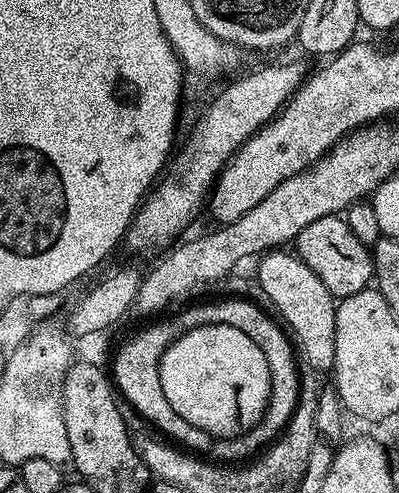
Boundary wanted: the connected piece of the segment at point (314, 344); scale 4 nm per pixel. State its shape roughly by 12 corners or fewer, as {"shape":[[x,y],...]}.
{"shape":[[295,252],[254,276],[319,371],[336,364],[337,298]]}

